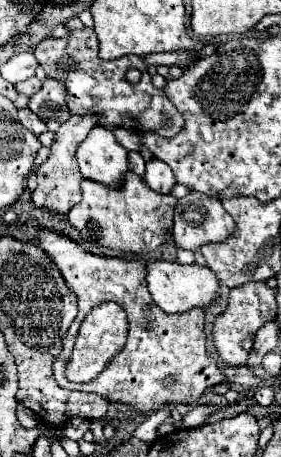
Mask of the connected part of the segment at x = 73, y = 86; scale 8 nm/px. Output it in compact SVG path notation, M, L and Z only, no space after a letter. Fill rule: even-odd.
M91 28L69 30L63 38L45 38L41 40L33 54L37 56L39 64L43 66L49 78L55 78L65 84L67 88L67 106L71 114L101 114L101 126L115 128L125 126L129 130L155 130L165 138L175 136L183 126L183 116L179 110L167 100L163 90L157 90L151 84L151 76L147 74L147 66L139 56L121 56L117 60L101 60L97 48L97 36ZM129 68L137 68L141 72L141 80L131 84L125 80Z

